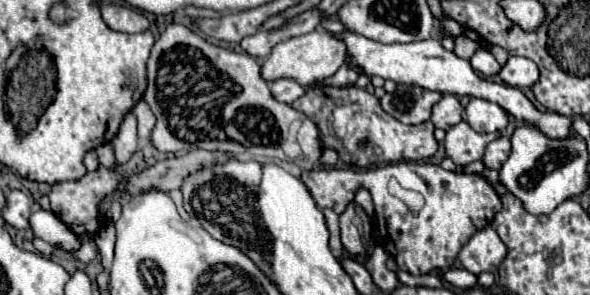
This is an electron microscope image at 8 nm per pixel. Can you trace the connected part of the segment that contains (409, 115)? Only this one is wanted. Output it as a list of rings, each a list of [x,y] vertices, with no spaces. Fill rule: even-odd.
[[[399,83],[393,93],[381,97],[381,107],[401,123],[419,125],[431,117],[431,109],[441,97],[443,93],[439,91],[425,91],[423,87]]]

